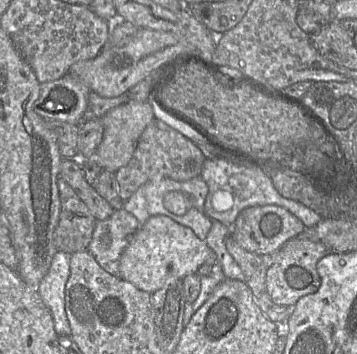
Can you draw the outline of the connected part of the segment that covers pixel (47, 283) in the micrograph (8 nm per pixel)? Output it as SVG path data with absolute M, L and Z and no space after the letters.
M57 251L38 286L38 293L51 312L58 335L71 335L65 311L65 286L70 275L71 254Z

